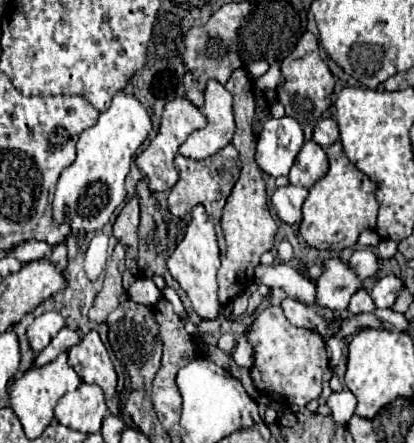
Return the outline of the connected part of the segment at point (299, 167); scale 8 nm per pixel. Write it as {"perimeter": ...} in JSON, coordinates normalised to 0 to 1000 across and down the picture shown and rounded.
{"perimeter":[[[756,316],[737,321],[722,339],[722,352],[713,357],[713,370],[703,375],[703,388],[693,393],[703,415],[727,415],[737,424],[756,420],[785,388],[790,388],[790,348],[771,325]]]}

